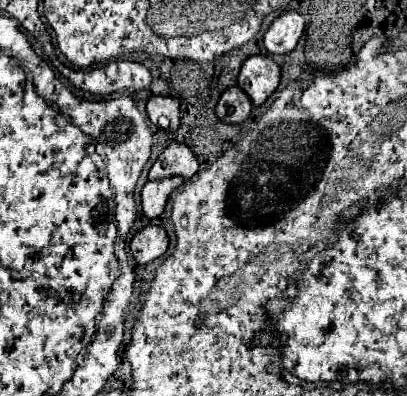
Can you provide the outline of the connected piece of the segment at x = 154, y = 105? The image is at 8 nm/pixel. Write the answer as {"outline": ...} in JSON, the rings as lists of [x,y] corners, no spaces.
{"outline":[[[150,96],[146,102],[146,112],[150,116],[150,122],[156,124],[160,116],[166,116],[170,120],[170,128],[168,130],[178,130],[180,126],[180,104],[176,98],[172,96]]]}

